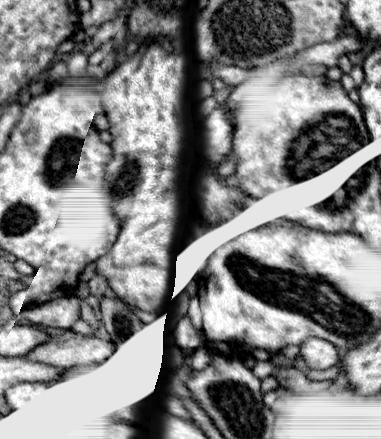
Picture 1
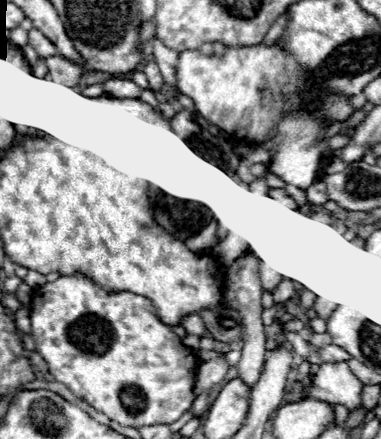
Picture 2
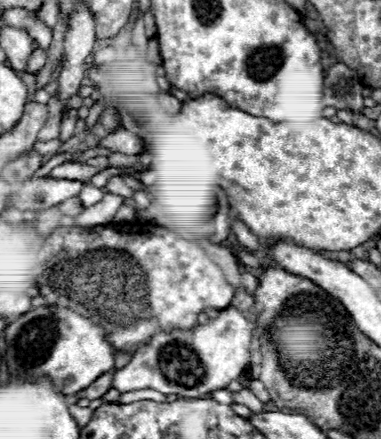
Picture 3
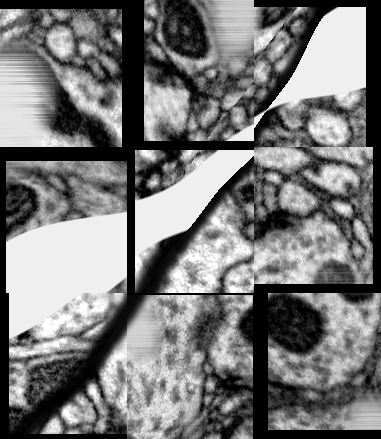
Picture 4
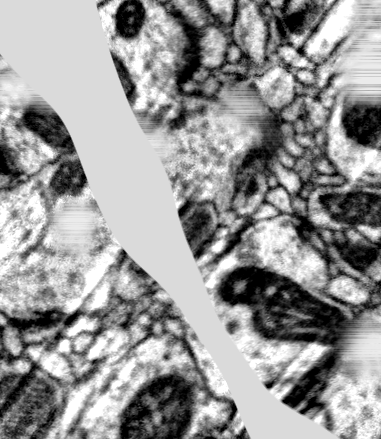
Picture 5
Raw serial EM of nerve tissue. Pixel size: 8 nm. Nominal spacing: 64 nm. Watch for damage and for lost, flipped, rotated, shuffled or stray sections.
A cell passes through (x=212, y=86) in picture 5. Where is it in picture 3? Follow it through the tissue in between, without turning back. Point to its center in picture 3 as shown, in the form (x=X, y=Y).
(x=167, y=102)

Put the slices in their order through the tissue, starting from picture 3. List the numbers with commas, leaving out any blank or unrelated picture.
3, 2, 4, 1, 5

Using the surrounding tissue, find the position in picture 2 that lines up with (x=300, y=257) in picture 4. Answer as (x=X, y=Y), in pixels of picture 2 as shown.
(x=154, y=377)

